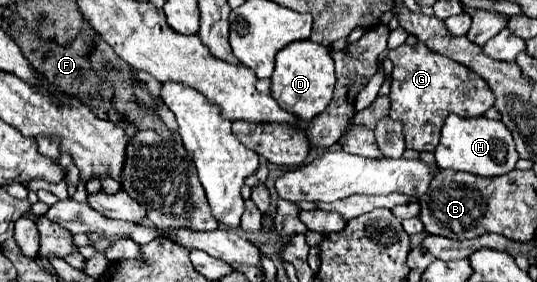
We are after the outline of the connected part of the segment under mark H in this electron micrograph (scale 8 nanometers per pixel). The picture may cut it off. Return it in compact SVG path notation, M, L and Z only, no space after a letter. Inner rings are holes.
M448 117L442 125L442 137L434 151L436 163L440 169L464 171L480 177L498 177L514 171L516 161L520 159L514 149L514 139L508 127L502 121L490 121L486 117L462 119L462 117Z

